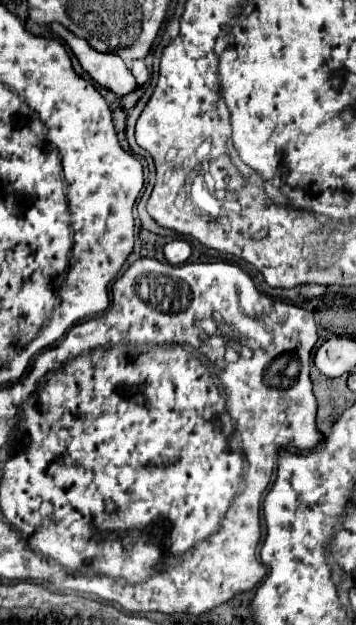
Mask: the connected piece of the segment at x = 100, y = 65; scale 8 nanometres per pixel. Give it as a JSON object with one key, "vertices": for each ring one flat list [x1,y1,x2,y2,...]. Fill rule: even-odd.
{"vertices":[[51,25,51,29,71,47,83,71,87,71,95,83,99,83,101,87,109,89,115,95,127,95,137,87,133,75,129,73,121,57,105,55,105,53,91,49,87,41,75,37,75,33,71,33,69,29,63,29,63,25]]}

